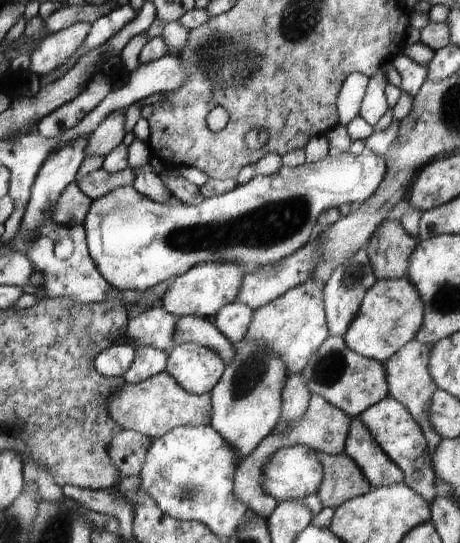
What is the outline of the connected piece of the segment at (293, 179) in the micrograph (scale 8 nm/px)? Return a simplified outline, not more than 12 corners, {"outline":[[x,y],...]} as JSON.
{"outline":[[327,156],[192,205],[133,186],[82,223],[100,273],[140,290],[195,265],[278,264],[386,157]]}

